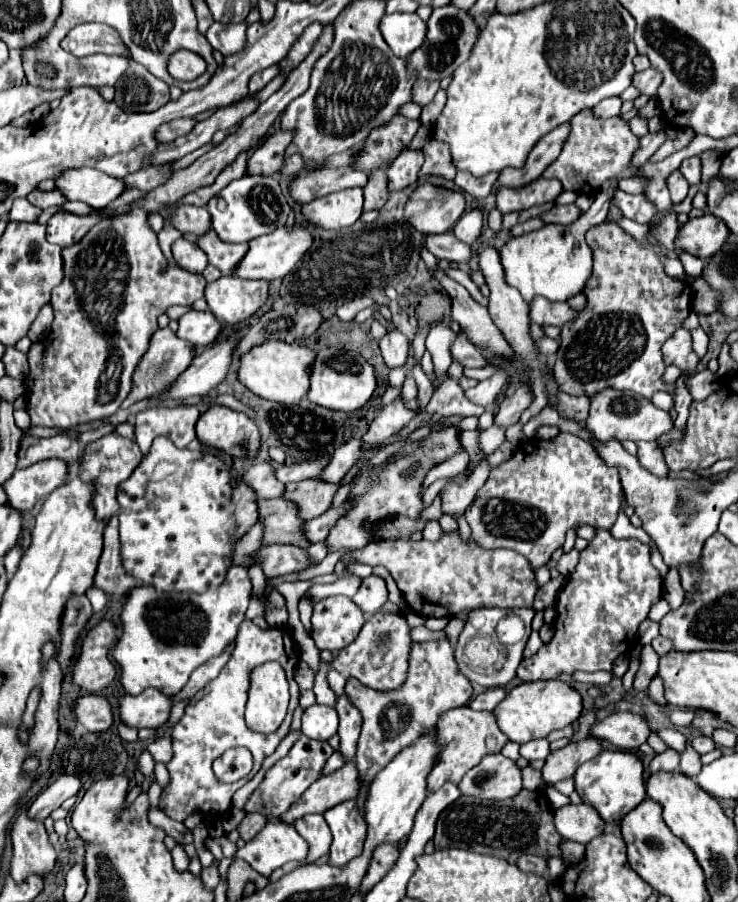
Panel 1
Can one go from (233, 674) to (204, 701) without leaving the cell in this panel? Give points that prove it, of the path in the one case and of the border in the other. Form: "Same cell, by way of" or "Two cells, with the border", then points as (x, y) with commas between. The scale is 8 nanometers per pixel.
Same cell, by way of (219, 688)

